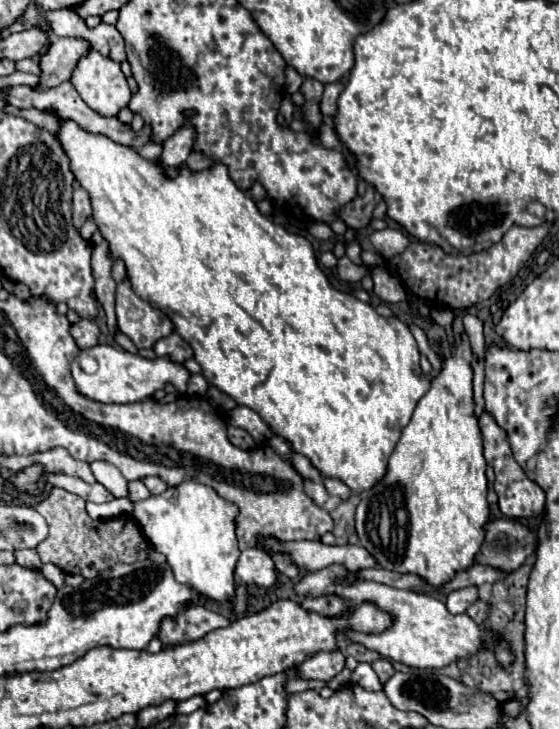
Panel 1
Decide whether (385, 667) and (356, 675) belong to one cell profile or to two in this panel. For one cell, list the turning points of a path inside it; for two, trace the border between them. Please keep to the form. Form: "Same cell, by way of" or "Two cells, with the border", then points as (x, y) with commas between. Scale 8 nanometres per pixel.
Two cells, with the border (371, 663), (371, 666), (374, 668), (381, 682), (384, 684)

